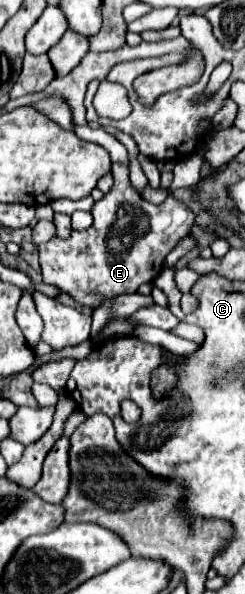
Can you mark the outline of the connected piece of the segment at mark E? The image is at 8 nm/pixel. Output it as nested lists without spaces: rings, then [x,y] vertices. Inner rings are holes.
[[[112,164],[112,172],[114,172],[114,186],[108,194],[102,196],[102,200],[94,202],[92,206],[92,216],[94,222],[88,230],[72,230],[72,234],[68,238],[52,238],[46,244],[38,246],[38,254],[40,254],[40,268],[42,268],[42,280],[50,286],[56,286],[58,290],[66,292],[68,296],[72,296],[80,306],[86,308],[100,308],[104,300],[112,300],[120,294],[132,294],[138,290],[138,286],[142,282],[152,282],[160,270],[164,268],[164,258],[166,254],[176,246],[176,242],[186,236],[194,224],[194,214],[190,212],[190,208],[176,200],[176,198],[168,198],[164,204],[156,206],[146,202],[132,186],[128,180],[128,168],[120,166],[120,164]]]

